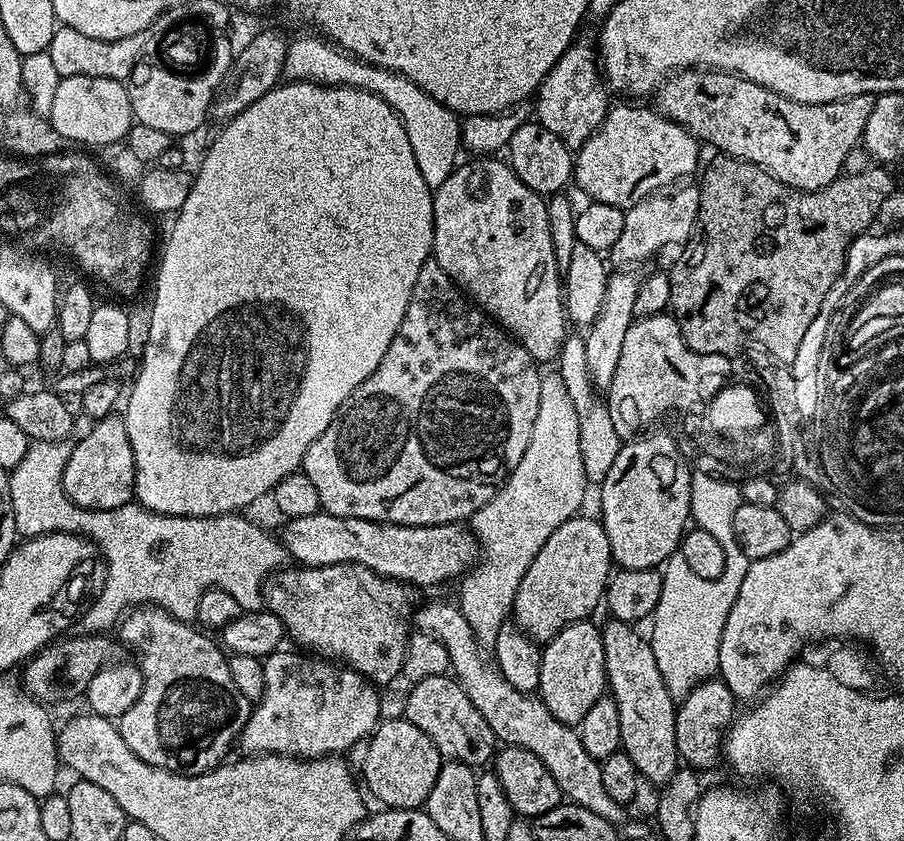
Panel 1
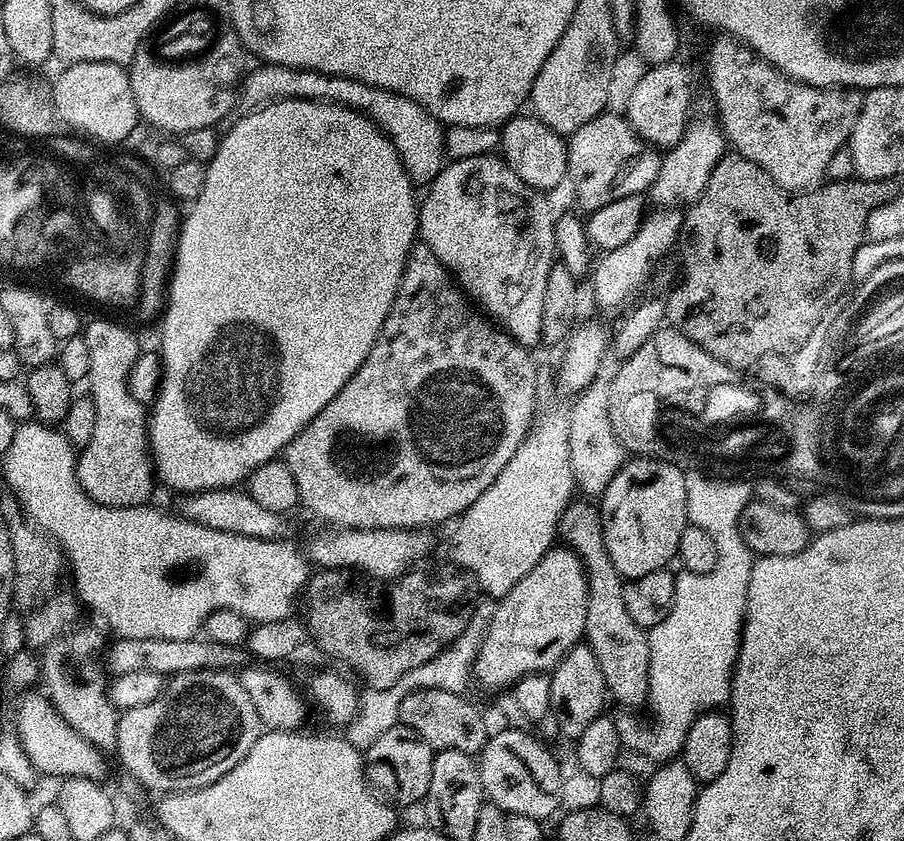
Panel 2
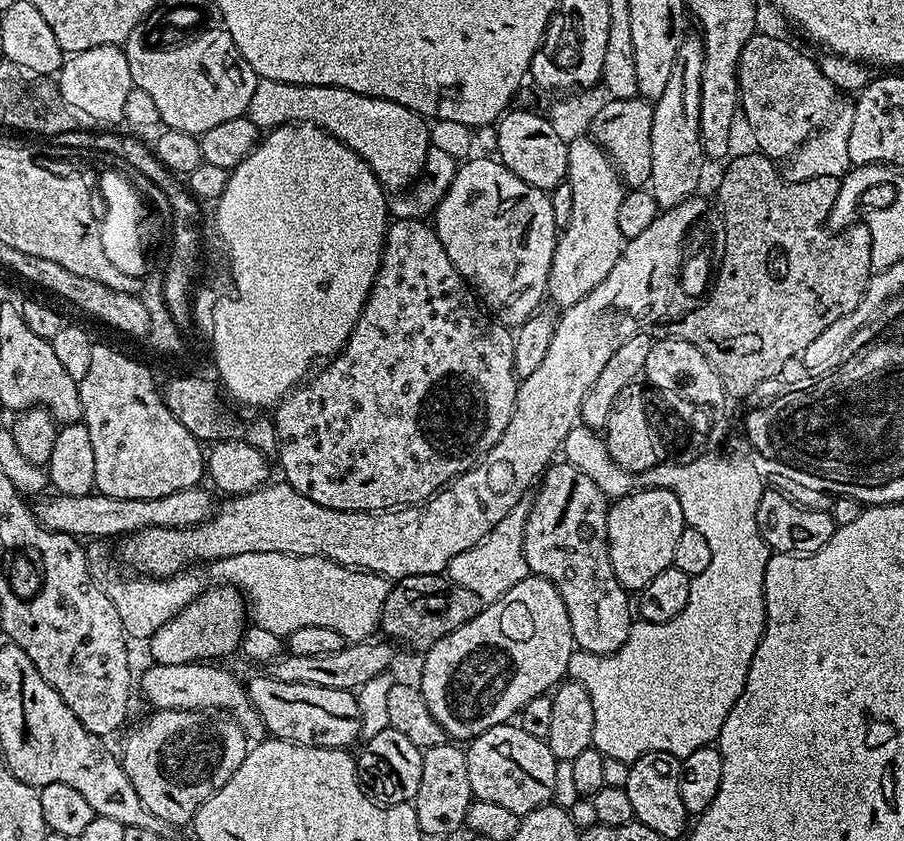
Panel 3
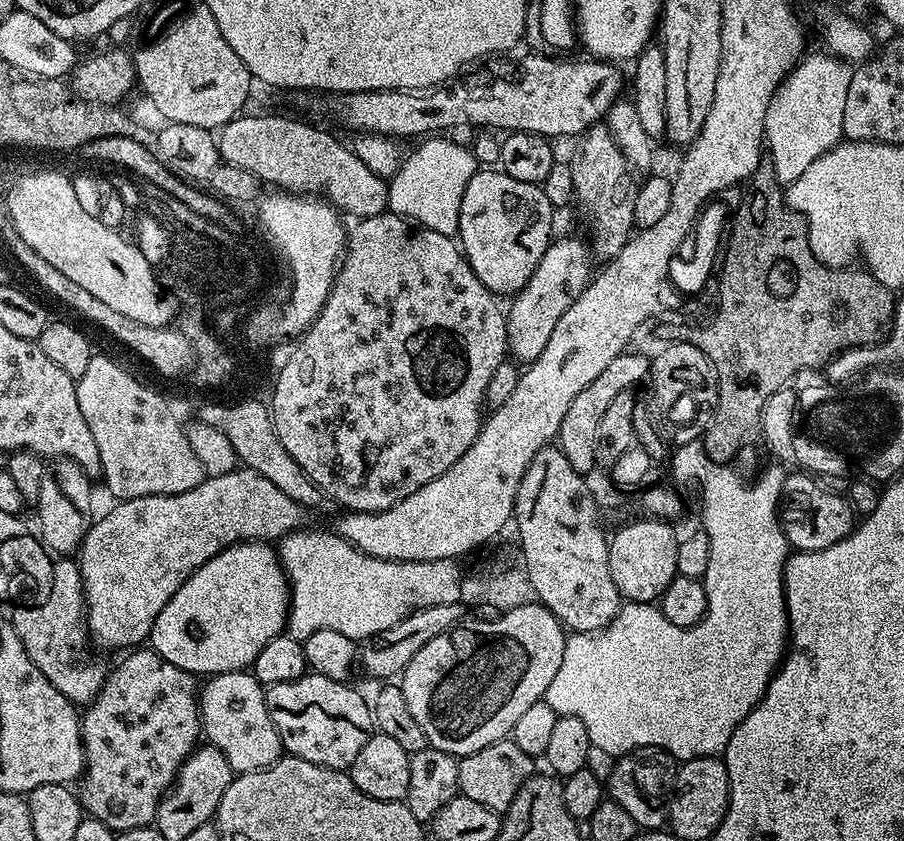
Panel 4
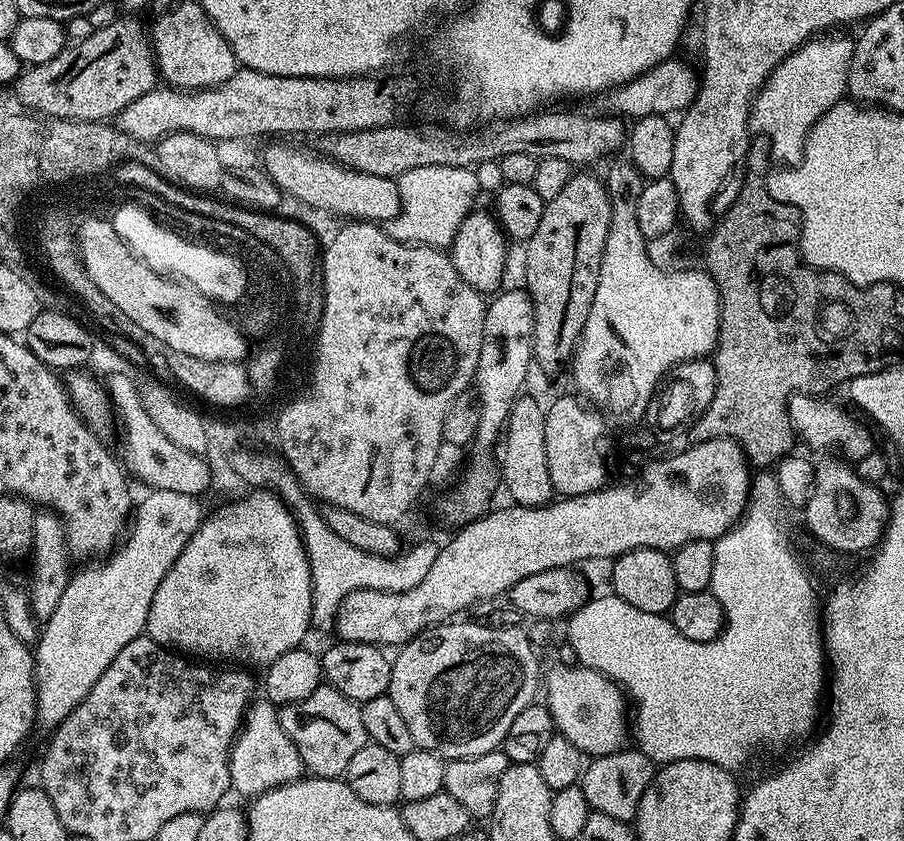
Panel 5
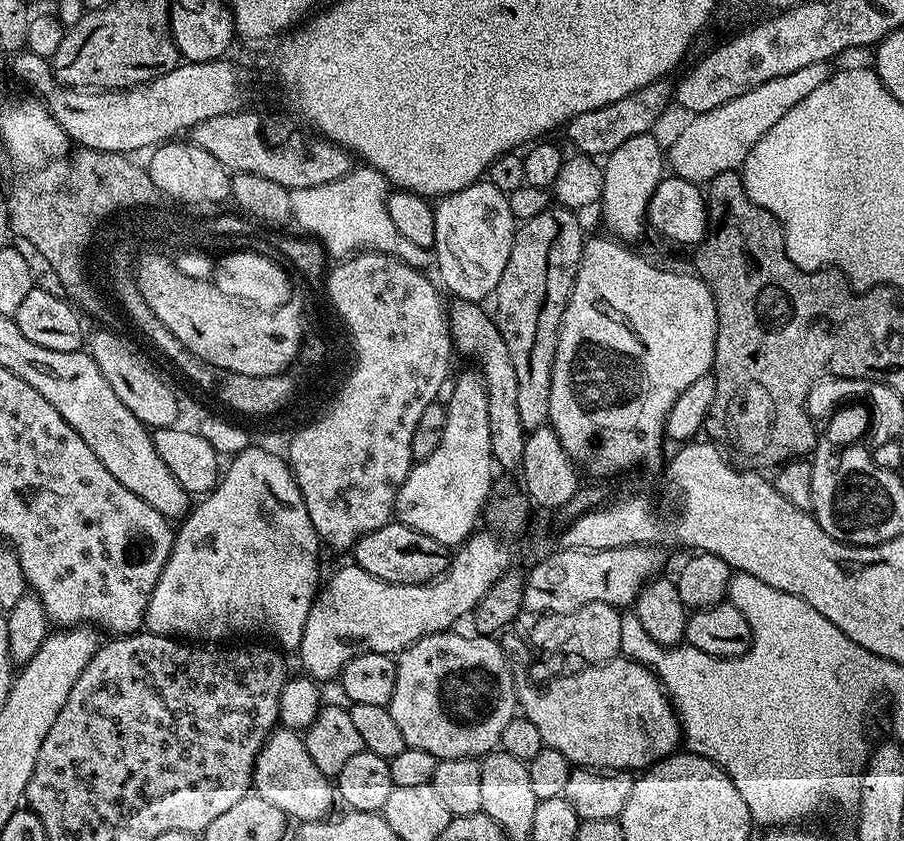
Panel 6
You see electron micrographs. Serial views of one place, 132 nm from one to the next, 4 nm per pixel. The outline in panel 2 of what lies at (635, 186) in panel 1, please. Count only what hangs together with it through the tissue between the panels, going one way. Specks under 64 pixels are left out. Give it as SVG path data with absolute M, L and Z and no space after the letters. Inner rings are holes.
M605 110L586 126L582 126L567 137L568 176L572 188L576 191L576 200L585 210L601 208L618 198L640 196L647 193L650 185L658 178L661 153L641 140L640 135L632 129L623 115L615 116L612 110Z

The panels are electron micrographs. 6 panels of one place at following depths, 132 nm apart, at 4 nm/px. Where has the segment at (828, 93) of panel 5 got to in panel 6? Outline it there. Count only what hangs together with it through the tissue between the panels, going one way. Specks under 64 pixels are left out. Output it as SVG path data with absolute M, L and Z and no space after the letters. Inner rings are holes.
M827 63L802 66L802 70L794 70L794 74L782 74L782 78L770 78L770 82L754 86L754 90L746 90L746 94L738 94L738 98L714 110L695 113L689 119L692 121L673 138L672 145L667 145L666 164L671 175L680 176L691 184L704 186L720 172L737 171L743 165L746 154L752 149L752 144L758 142L762 134L766 134L766 130L770 130L770 126L774 126L774 122L778 122L778 118L782 118L786 110L790 110L790 106L796 106L798 102L802 102L802 98L806 98L806 94L810 94L810 90L822 86L822 82L827 80L829 75L830 68Z

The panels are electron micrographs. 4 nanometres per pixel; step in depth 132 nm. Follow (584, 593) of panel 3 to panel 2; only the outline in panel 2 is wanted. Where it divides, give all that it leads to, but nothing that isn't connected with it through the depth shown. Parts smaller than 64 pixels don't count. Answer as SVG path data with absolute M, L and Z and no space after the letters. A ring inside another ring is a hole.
M576 498L568 505L560 519L558 536L576 553L586 569L590 593L584 627L586 646L598 658L598 666L602 666L602 678L608 687L608 696L625 704L628 707L625 709L632 710L635 704L643 705L648 698L648 634L626 611L626 602L622 598L625 581L618 574L618 570L614 570L614 562L610 562L597 505L587 504L586 501L588 500L584 498Z

